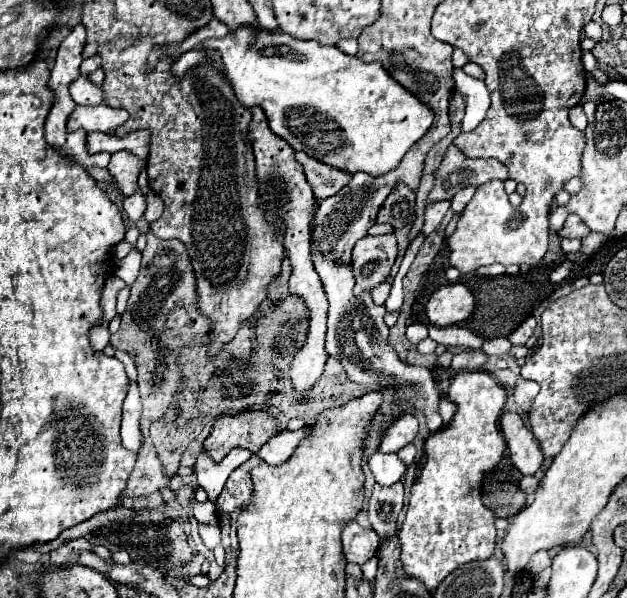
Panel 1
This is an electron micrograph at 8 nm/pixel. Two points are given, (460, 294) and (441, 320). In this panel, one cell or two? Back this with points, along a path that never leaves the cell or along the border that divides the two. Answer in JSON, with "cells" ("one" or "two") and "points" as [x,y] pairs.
{"cells":"one","points":[[448,305]]}

